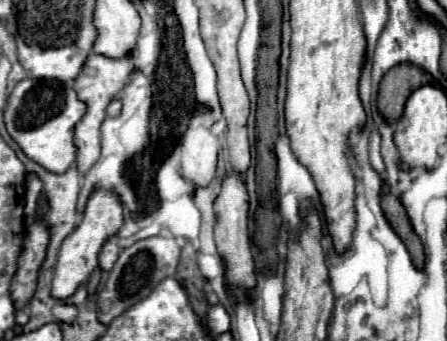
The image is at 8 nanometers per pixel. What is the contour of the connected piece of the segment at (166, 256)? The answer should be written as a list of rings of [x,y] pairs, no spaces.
[[[150,237],[136,241],[132,247],[124,249],[110,271],[108,281],[104,283],[102,291],[98,293],[98,319],[100,323],[108,325],[114,317],[124,313],[128,307],[142,301],[150,291],[166,277],[174,275],[180,259],[180,247],[174,237]]]

